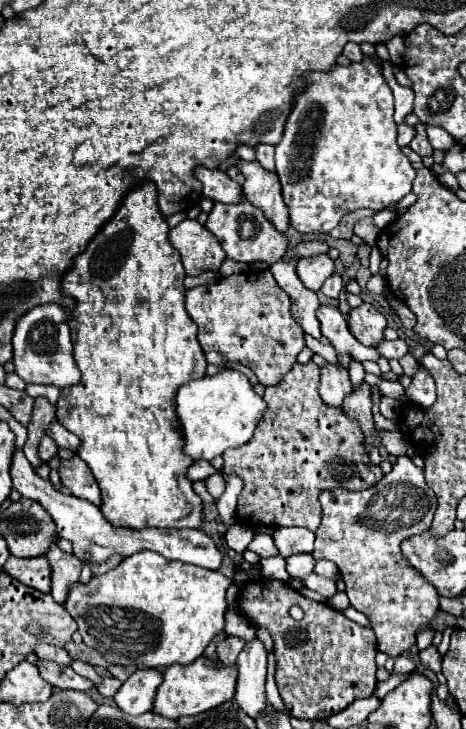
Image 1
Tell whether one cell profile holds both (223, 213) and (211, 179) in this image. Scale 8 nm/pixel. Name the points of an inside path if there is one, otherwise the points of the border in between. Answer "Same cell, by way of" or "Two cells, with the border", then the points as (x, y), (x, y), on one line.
Two cells, with the border (215, 203), (221, 202), (224, 204), (237, 204), (238, 202), (241, 202), (243, 195)

